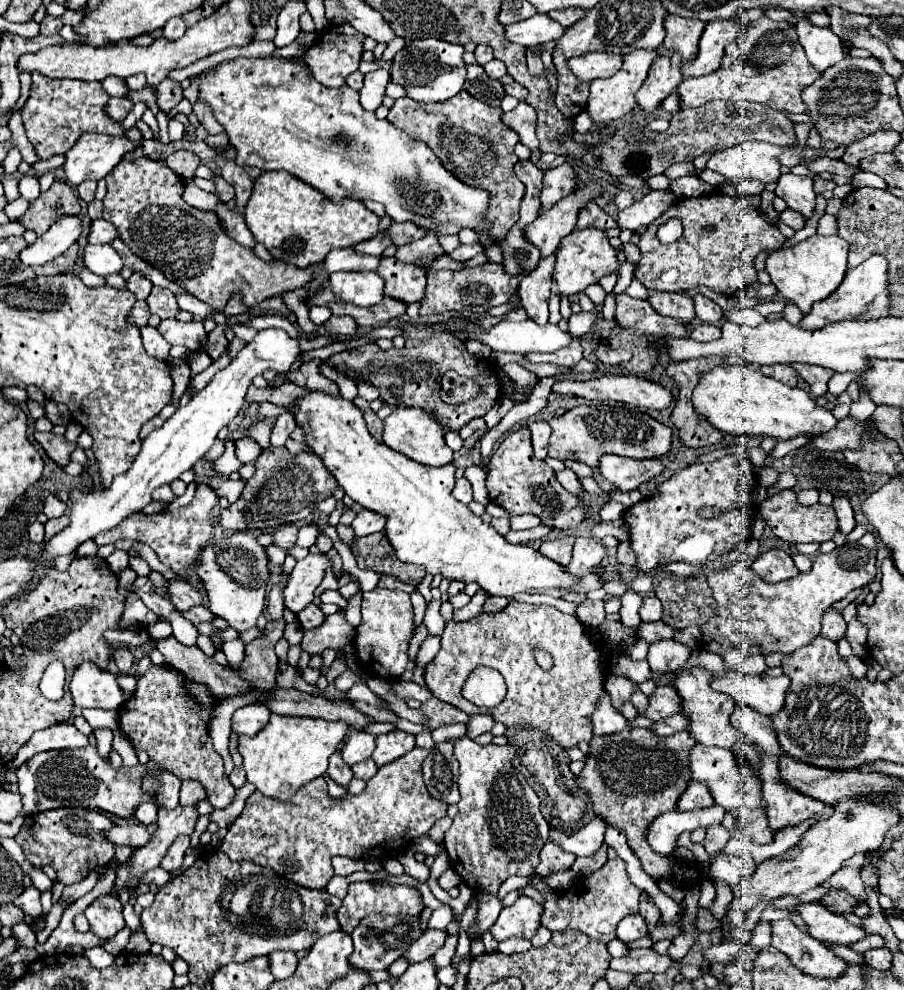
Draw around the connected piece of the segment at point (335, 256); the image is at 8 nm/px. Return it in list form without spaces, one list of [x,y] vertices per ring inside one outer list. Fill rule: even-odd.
[[[338,248],[332,250],[326,260],[324,260],[324,272],[332,274],[332,272],[340,272],[340,270],[376,270],[378,268],[380,258],[374,256],[366,256],[366,254],[358,254],[354,248]]]

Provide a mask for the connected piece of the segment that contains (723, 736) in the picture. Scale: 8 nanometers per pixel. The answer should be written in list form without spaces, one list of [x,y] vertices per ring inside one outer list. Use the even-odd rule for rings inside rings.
[[[692,668],[674,680],[674,688],[682,698],[682,714],[686,714],[688,718],[688,732],[692,734],[692,738],[704,746],[720,746],[730,750],[740,740],[740,732],[734,730],[730,722],[734,700],[728,694],[712,690],[710,680],[712,680],[710,672],[702,668]]]

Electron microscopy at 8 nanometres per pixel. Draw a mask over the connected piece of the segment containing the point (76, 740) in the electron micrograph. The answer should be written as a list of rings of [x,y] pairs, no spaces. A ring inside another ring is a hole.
[[[54,724],[46,730],[36,731],[34,736],[20,748],[18,756],[8,764],[10,768],[22,766],[22,762],[28,762],[34,754],[46,752],[46,750],[62,750],[62,748],[82,748],[88,744],[88,738],[80,734],[74,724]]]

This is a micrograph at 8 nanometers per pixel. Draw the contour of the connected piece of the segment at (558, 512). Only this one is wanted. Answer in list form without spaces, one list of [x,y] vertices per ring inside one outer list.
[[[520,428],[500,442],[498,450],[492,454],[488,462],[486,488],[490,502],[502,506],[510,514],[536,514],[538,518],[542,518],[542,524],[550,530],[570,532],[580,522],[584,522],[588,514],[588,504],[564,490],[562,484],[554,478],[550,466],[534,458],[528,428]]]

